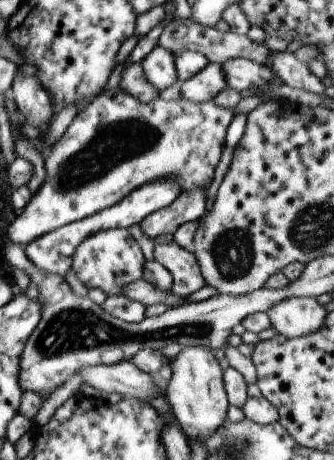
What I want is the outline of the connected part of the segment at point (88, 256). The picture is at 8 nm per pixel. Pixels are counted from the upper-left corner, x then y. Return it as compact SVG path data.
M107 229L81 241L73 256L72 271L88 289L99 288L106 296L115 296L121 295L129 283L142 278L145 263L141 247L129 230Z

